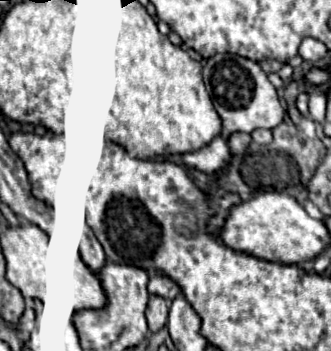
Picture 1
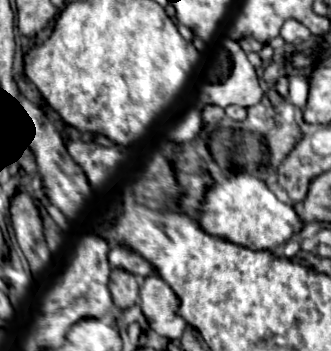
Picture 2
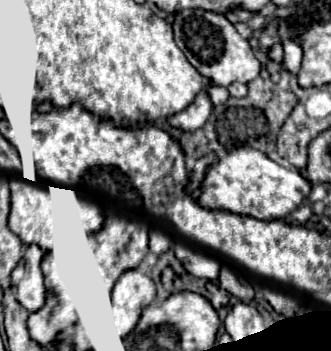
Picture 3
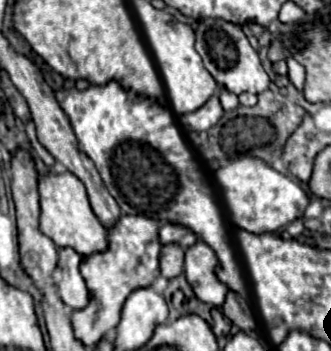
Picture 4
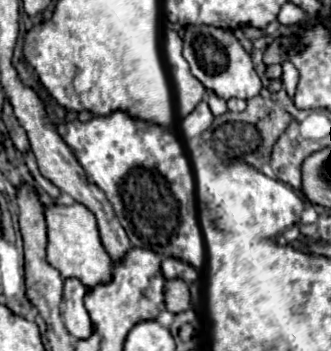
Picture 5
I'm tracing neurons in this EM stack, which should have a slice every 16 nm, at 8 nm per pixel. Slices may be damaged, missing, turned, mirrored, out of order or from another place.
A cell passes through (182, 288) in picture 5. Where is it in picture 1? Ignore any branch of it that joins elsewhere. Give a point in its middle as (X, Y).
(157, 313)

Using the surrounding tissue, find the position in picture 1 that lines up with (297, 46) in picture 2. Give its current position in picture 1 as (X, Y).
(315, 63)

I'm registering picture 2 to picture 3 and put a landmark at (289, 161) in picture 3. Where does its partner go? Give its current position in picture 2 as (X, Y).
(287, 195)

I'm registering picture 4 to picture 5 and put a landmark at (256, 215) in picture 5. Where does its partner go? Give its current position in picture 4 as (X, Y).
(257, 210)

